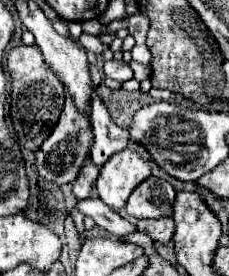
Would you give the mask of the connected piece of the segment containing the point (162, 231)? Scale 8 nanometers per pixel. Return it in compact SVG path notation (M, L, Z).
M161 218L161 220L139 220L139 222L137 222L137 230L149 234L155 242L169 244L169 240L173 238L173 232L175 232L175 222L173 222L173 218Z

